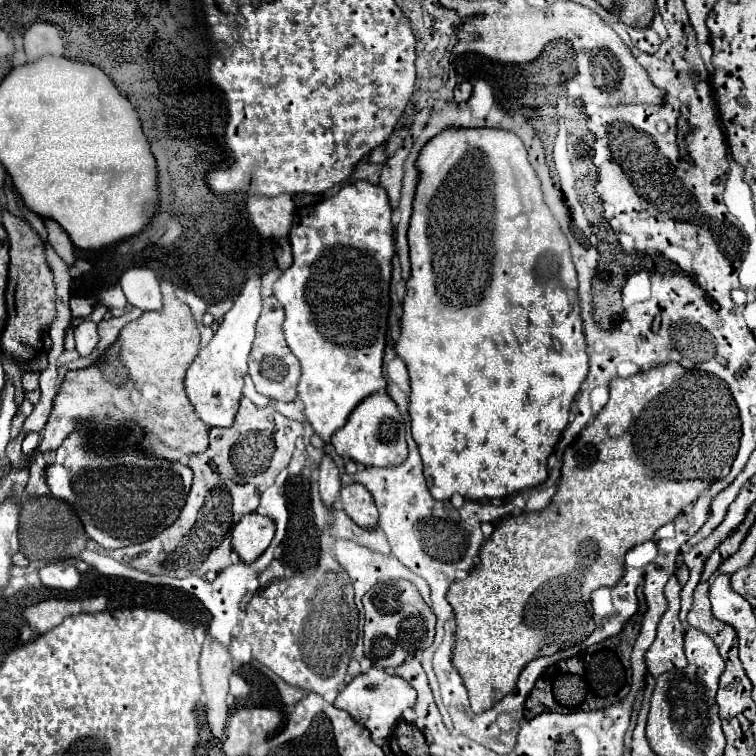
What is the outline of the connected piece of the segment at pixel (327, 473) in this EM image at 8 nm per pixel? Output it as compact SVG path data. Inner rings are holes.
M324 455L320 461L320 473L318 473L318 483L320 483L320 495L326 505L334 505L336 497L340 495L340 477L338 477L338 467L332 461L332 457Z

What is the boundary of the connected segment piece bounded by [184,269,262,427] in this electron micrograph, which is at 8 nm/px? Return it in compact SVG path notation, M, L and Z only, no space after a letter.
M248 269L246 277L248 279L238 299L234 301L234 307L224 315L212 341L204 349L200 349L200 353L188 367L188 373L184 379L188 399L192 401L198 417L208 427L230 427L242 397L242 377L248 371L248 353L254 341L254 325L262 311L260 275L256 273L256 269Z

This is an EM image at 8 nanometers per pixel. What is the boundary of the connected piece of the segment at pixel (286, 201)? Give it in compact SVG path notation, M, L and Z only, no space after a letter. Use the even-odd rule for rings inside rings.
M248 195L246 209L254 227L272 239L286 237L292 225L294 201L292 195L278 195L278 197L264 197L264 195Z

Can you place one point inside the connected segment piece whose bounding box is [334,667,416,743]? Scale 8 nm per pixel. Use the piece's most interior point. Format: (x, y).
(376, 699)

